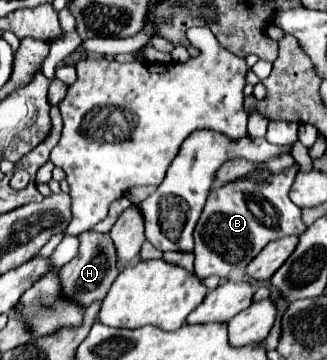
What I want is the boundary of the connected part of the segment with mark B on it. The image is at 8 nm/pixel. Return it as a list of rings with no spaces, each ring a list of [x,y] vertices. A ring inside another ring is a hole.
[[[299,166],[271,174],[269,180],[235,180],[221,188],[213,188],[207,198],[205,210],[195,226],[195,274],[207,278],[211,274],[219,278],[229,278],[245,266],[273,240],[285,236],[299,236],[307,230],[301,222],[301,208],[289,198],[291,184],[295,180]]]

